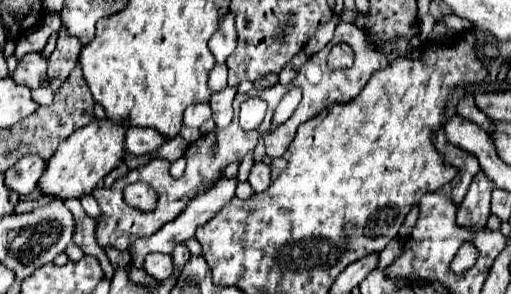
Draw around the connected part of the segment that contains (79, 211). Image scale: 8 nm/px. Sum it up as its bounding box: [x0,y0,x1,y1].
[65,198,113,278]

